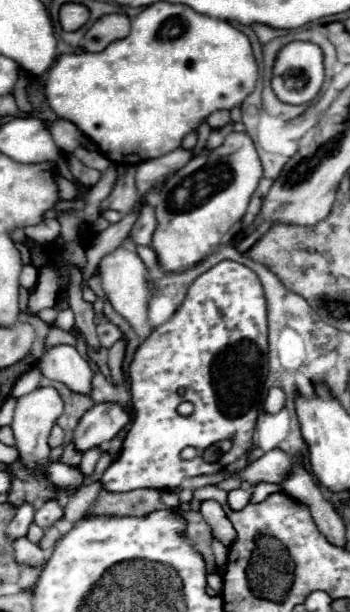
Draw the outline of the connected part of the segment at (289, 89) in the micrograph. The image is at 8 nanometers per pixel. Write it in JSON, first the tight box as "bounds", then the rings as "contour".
{"bounds":[272,41,324,105],"contour":[[[292,41],[278,51],[274,69],[272,69],[272,89],[276,97],[290,105],[302,105],[314,99],[324,81],[324,65],[322,65],[322,49],[314,43]]]}

